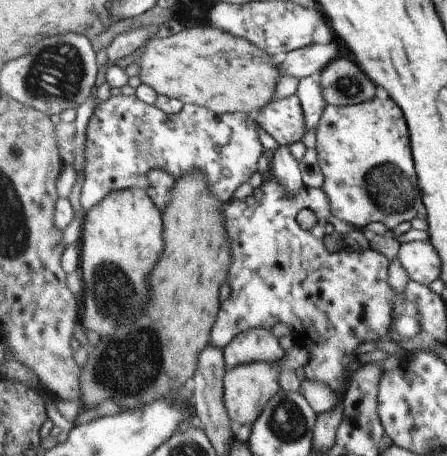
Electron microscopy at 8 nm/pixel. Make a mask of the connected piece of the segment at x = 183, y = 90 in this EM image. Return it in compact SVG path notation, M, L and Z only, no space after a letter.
M212 25L185 26L168 38L154 37L144 46L143 57L136 63L140 67L141 82L152 86L159 95L181 100L185 105L208 107L218 114L244 112L255 118L276 100L273 99L276 83L278 76L282 76L280 68L274 66L272 60L266 58L256 46L252 46L252 42Z

